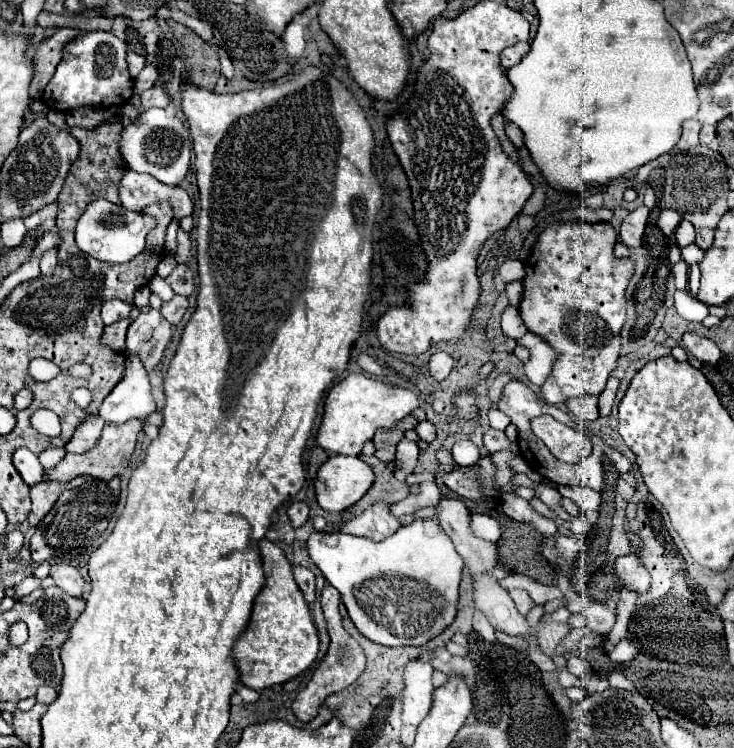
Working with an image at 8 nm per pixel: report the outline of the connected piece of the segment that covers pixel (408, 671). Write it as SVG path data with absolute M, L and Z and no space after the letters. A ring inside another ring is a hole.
M423 660L409 662L403 670L403 722L421 724L421 720L431 710L433 702L433 684L431 684L433 666Z

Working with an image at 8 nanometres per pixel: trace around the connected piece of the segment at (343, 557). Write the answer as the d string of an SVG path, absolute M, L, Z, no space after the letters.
M413 520L381 542L341 532L313 532L307 540L307 552L325 580L339 590L355 628L371 642L383 646L421 646L443 632L457 614L463 560L437 520Z

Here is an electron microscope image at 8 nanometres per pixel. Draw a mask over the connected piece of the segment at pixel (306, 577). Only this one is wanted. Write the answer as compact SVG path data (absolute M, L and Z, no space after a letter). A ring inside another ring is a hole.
M295 566L293 576L295 576L295 582L299 584L299 590L303 592L307 604L313 604L315 602L315 574L303 566Z

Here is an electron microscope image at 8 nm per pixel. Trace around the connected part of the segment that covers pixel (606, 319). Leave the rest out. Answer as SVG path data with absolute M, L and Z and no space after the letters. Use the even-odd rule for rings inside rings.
M609 222L597 224L555 224L549 226L537 240L531 256L525 262L523 300L519 314L529 332L545 338L555 346L557 362L551 376L541 386L543 400L549 404L563 404L567 398L583 394L601 394L611 370L619 358L619 332L625 322L625 288L633 276L633 260L619 260L613 254L617 232Z

